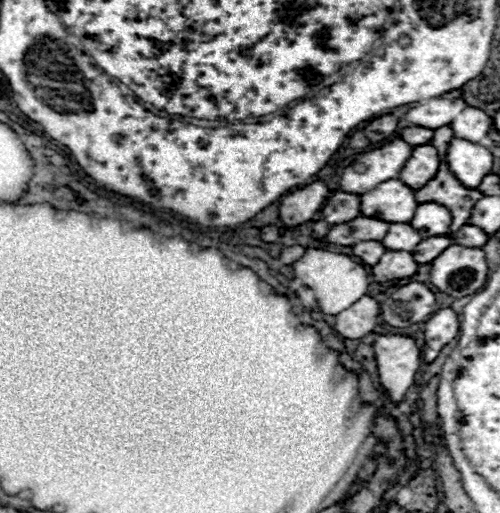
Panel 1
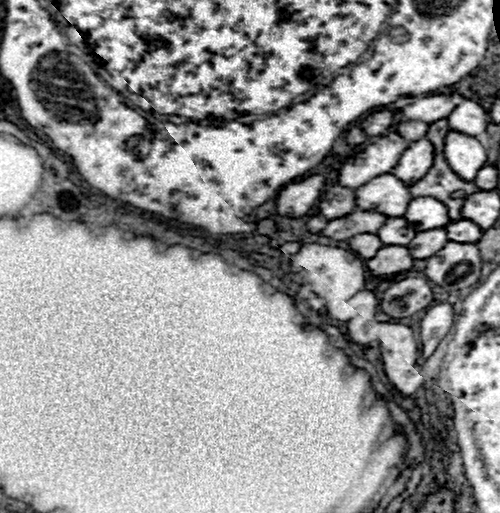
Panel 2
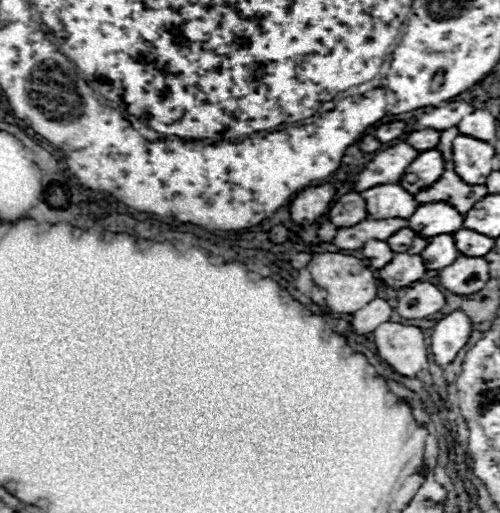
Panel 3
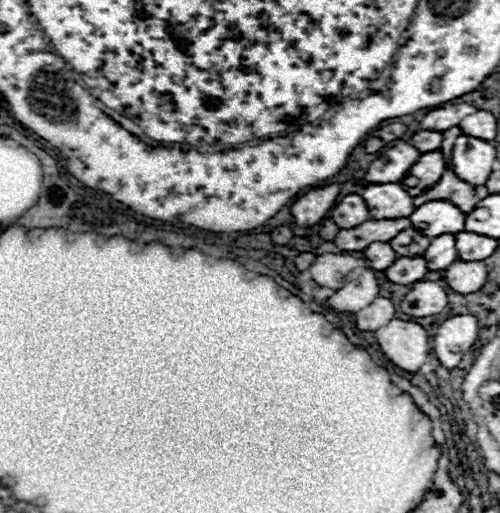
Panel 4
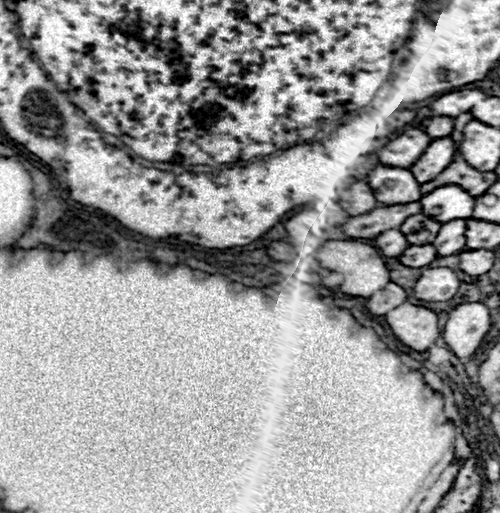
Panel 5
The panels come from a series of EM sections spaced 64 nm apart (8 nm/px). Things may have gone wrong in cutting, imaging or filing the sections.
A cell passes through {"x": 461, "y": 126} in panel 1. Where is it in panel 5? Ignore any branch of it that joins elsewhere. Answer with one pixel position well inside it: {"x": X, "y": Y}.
{"x": 492, "y": 112}

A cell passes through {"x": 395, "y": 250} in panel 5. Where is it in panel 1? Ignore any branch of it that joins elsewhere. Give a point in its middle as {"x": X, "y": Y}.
{"x": 370, "y": 252}

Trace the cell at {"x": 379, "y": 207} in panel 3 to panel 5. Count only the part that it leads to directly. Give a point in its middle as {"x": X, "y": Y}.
{"x": 391, "y": 185}

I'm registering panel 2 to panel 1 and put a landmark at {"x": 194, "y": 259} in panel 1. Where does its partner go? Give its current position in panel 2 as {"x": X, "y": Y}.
{"x": 200, "y": 265}

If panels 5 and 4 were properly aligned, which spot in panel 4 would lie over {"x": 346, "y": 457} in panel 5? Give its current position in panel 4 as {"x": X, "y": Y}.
{"x": 338, "y": 471}

